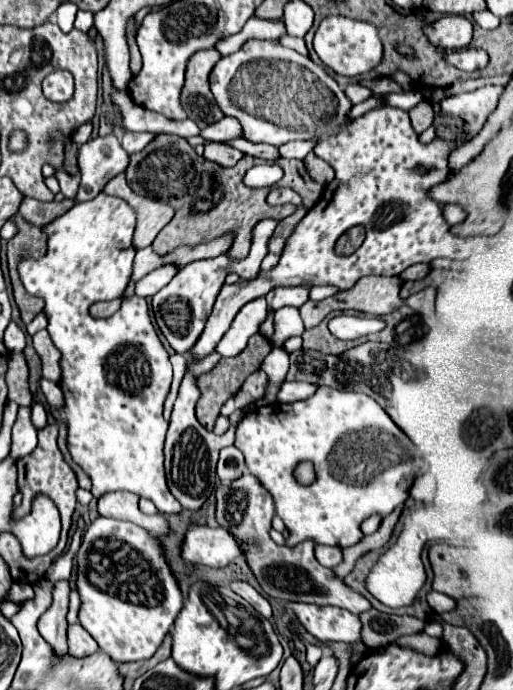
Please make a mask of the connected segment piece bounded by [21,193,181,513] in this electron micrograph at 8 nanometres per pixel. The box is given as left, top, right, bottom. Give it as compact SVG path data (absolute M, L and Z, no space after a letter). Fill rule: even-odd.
M99 193L87 203L77 203L65 215L45 227L49 235L49 251L43 259L21 265L21 281L31 295L45 299L45 315L55 347L61 351L61 381L63 407L51 407L51 415L67 427L67 449L73 461L91 477L95 497L109 491L131 491L155 503L161 513L179 513L181 505L167 489L163 471L163 443L169 421L163 417L163 403L169 395L173 369L169 355L163 349L149 317L149 305L141 297L125 299L121 309L107 317L95 319L89 307L97 301L123 297L129 283L135 247L131 243L135 229L135 211L119 197Z

